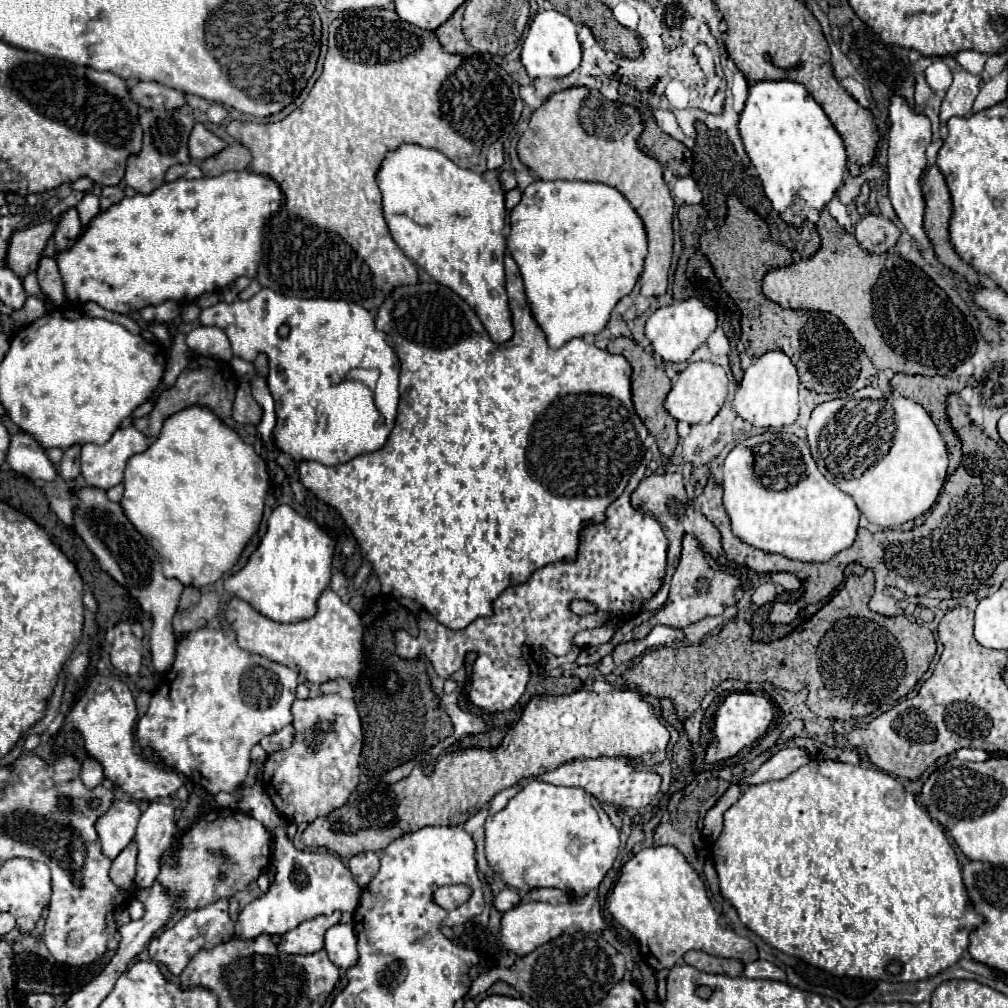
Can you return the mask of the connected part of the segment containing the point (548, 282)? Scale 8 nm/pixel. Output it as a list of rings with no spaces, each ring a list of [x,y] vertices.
[[[535,180],[523,192],[521,202],[511,210],[511,232],[507,248],[517,262],[533,316],[547,334],[551,348],[561,348],[571,338],[599,334],[615,304],[627,296],[643,274],[647,256],[647,232],[629,200],[613,186],[599,182]]]

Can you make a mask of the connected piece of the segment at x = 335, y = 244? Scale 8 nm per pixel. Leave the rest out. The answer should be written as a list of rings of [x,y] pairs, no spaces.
[[[381,8],[381,10],[359,10],[359,12],[343,12],[345,16],[337,18],[329,26],[329,52],[323,64],[323,74],[315,82],[313,90],[309,92],[307,100],[303,106],[295,112],[291,112],[287,118],[281,122],[269,122],[269,124],[257,124],[257,122],[231,122],[227,126],[227,132],[237,138],[241,144],[245,144],[251,154],[251,170],[257,174],[271,176],[283,190],[285,194],[285,204],[283,208],[275,214],[275,218],[269,220],[267,232],[265,232],[265,242],[267,242],[267,254],[259,266],[257,280],[265,288],[283,288],[285,296],[295,296],[295,298],[329,298],[329,300],[351,300],[357,304],[363,304],[369,312],[379,310],[379,304],[387,296],[391,296],[391,288],[399,288],[399,284],[417,284],[417,266],[413,260],[409,260],[399,246],[393,242],[391,232],[387,228],[387,222],[383,218],[383,206],[381,206],[381,192],[377,186],[377,172],[381,168],[381,162],[385,160],[387,152],[399,148],[401,144],[419,144],[425,148],[435,148],[443,152],[449,160],[453,160],[457,166],[467,168],[471,172],[487,172],[487,170],[497,170],[503,164],[503,144],[509,138],[513,126],[519,122],[521,112],[525,108],[521,96],[519,96],[519,86],[513,82],[513,78],[495,62],[485,62],[477,60],[475,56],[455,56],[447,54],[435,36],[435,32],[421,30],[405,20],[401,20],[393,8]]]

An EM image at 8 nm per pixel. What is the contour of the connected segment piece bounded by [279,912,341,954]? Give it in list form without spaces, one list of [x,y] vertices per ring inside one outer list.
[[[333,912],[329,916],[317,916],[313,920],[305,920],[295,930],[281,936],[279,952],[285,954],[313,954],[323,950],[325,932],[339,922],[341,914]]]

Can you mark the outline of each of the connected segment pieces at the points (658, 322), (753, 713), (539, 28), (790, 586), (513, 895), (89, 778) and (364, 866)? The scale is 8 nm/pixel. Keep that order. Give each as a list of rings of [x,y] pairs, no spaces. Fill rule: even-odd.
[[[699,298],[675,302],[667,308],[659,308],[645,324],[645,336],[651,340],[653,352],[665,362],[685,362],[717,328],[717,314],[707,308]]]
[[[731,692],[715,712],[715,722],[711,728],[715,740],[707,744],[705,762],[715,764],[721,760],[733,758],[741,748],[761,738],[767,732],[771,720],[773,720],[773,702],[769,698],[765,698],[763,694],[751,694],[751,692]]]
[[[543,10],[529,24],[529,32],[523,40],[521,62],[531,78],[563,78],[579,68],[581,64],[581,44],[577,40],[577,26],[571,18],[557,10]]]
[[[777,572],[777,574],[771,574],[771,580],[775,584],[781,584],[785,590],[797,590],[801,586],[799,578],[795,574],[789,574],[789,572]]]
[[[507,888],[507,890],[503,890],[503,892],[497,894],[497,898],[495,898],[495,908],[501,910],[501,912],[507,912],[507,910],[511,910],[515,904],[519,904],[519,902],[521,902],[519,892]]]
[[[87,758],[83,762],[83,770],[81,770],[81,780],[89,790],[95,788],[97,784],[101,784],[103,780],[103,768],[95,758]]]
[[[361,852],[349,860],[349,870],[355,876],[355,882],[365,888],[379,872],[379,858],[375,852]]]

